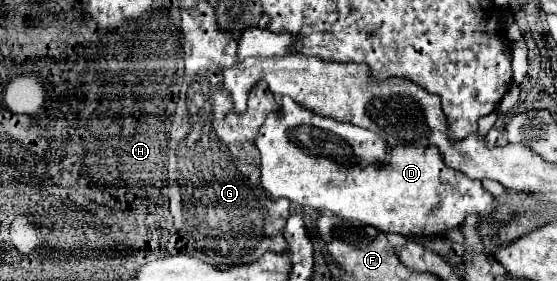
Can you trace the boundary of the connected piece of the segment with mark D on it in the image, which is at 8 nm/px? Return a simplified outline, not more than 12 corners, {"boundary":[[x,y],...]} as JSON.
{"boundary":[[288,96],[254,138],[260,184],[406,238],[518,216],[436,146]]}

